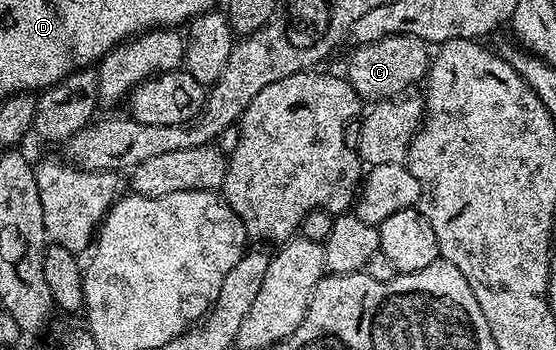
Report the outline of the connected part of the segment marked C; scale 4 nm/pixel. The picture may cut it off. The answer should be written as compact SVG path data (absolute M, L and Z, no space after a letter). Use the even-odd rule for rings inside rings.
M388 34L378 42L367 42L356 47L357 51L349 58L349 74L347 80L351 88L355 88L357 95L363 100L384 100L404 95L417 81L428 75L431 61L431 50L424 40L410 34Z

